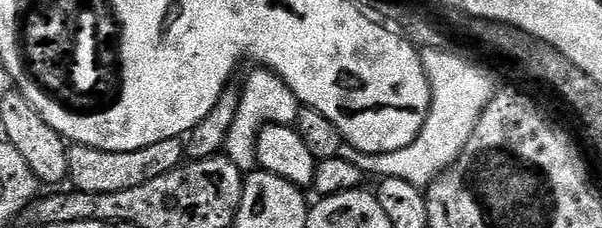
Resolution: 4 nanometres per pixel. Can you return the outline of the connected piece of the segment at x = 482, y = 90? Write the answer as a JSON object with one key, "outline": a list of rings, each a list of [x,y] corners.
{"outline":[[[449,49],[421,51],[422,67],[430,85],[430,111],[424,128],[420,128],[420,136],[416,136],[408,148],[400,148],[391,154],[365,154],[355,146],[343,145],[340,156],[348,160],[348,164],[356,164],[356,168],[360,168],[366,176],[378,174],[379,179],[408,180],[408,184],[423,188],[450,169],[464,144],[474,134],[478,117],[496,93],[496,86],[490,83],[489,76],[480,67],[473,66],[458,54],[450,53]]]}

